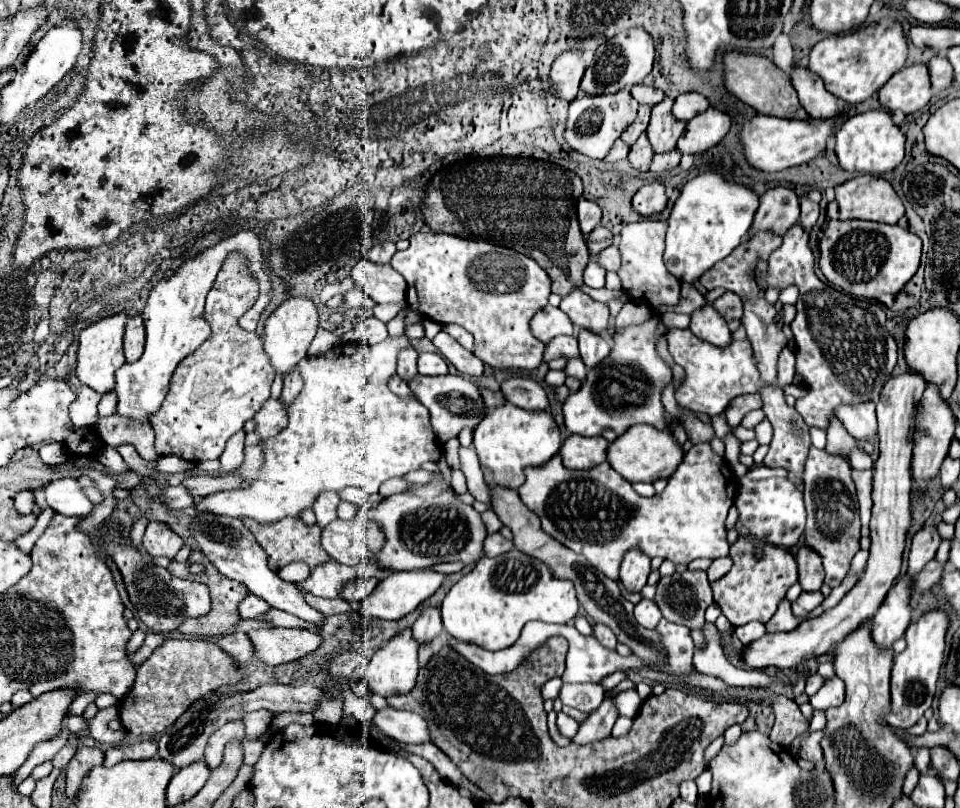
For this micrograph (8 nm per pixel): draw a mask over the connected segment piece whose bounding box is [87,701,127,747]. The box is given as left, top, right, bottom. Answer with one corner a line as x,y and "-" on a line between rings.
120,702
109,706
104,709
99,709
99,713
87,723
89,727
89,733
93,735
93,739
99,743
99,745
109,745
109,747
117,747
117,745
123,745
127,743
127,733
125,731
111,731
107,727
109,721
118,718

